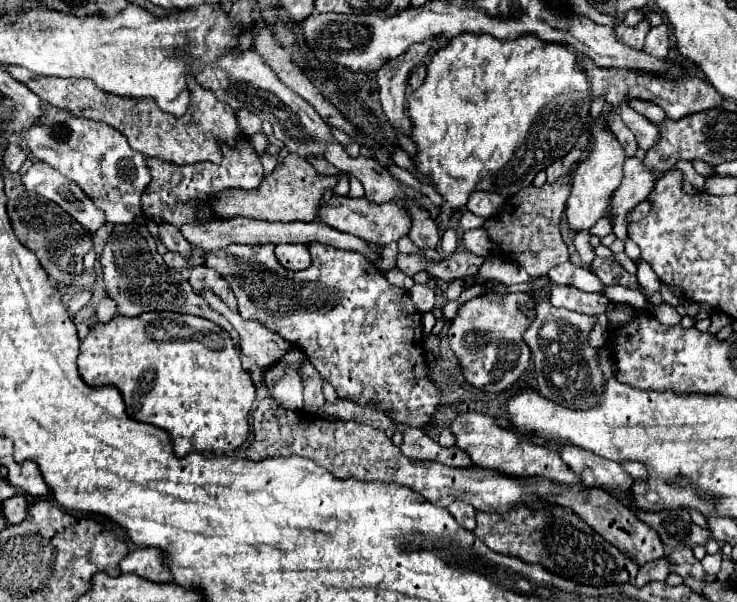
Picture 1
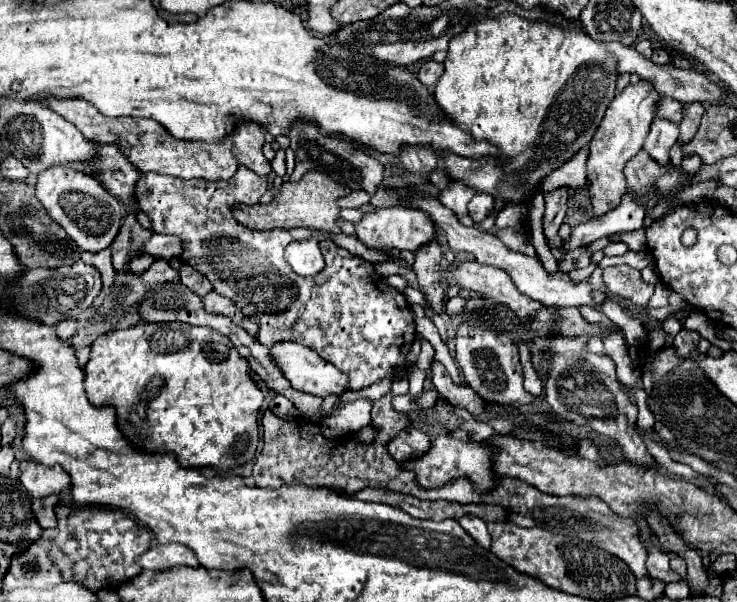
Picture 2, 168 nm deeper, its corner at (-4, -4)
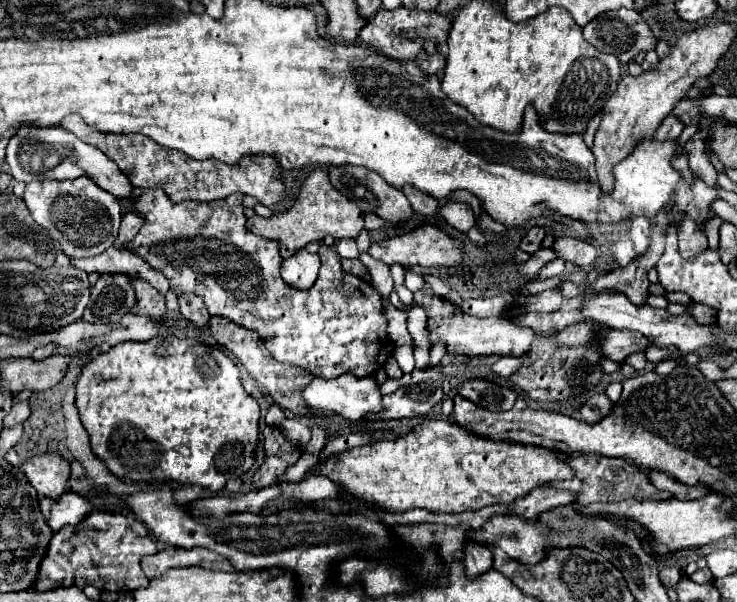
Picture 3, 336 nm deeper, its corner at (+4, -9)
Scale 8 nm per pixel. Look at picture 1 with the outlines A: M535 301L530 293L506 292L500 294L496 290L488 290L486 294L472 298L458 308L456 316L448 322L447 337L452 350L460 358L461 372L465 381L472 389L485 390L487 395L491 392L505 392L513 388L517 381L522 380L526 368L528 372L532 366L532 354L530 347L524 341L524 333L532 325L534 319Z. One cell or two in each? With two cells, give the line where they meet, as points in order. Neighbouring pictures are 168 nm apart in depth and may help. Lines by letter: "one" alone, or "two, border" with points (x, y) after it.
A: one

